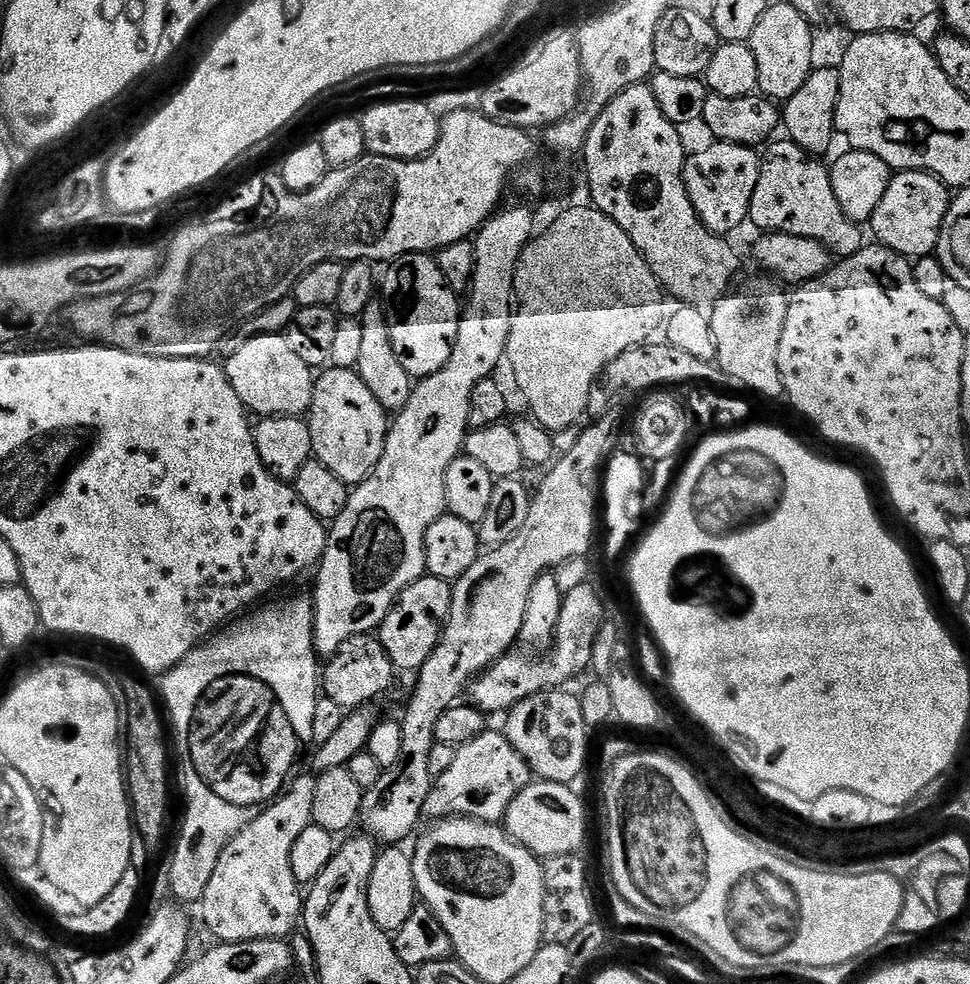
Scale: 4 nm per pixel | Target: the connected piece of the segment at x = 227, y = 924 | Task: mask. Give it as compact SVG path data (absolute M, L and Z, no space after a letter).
M298 776L224 847L218 858L218 866L214 866L214 874L210 874L210 882L206 882L206 890L198 901L198 907L205 926L217 936L215 939L219 943L284 940L295 928L297 931L301 923L302 888L296 883L294 870L290 870L290 854L302 830L313 823L316 776Z

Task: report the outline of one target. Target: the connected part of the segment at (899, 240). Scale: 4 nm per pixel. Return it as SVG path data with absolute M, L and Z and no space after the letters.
M897 171L890 186L886 186L886 194L882 202L878 202L878 210L874 210L870 221L872 232L876 235L875 243L894 250L899 256L931 257L938 246L949 203L950 189L938 177L928 172Z

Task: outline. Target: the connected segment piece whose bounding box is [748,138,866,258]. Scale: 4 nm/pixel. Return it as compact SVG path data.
M778 140L769 143L768 153L763 153L758 186L754 186L754 198L750 202L748 220L764 228L760 230L765 233L781 232L794 234L798 238L817 240L829 253L840 258L852 256L857 250L865 247L866 240L860 233L861 225L846 218L842 206L838 206L829 165L820 161L823 159L813 158L793 140Z

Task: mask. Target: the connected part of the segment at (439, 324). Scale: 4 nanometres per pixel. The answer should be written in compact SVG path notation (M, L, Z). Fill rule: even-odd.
M427 252L399 256L387 268L388 273L382 276L382 300L386 305L394 354L398 354L398 362L402 362L406 374L414 378L438 374L450 359L450 350L454 350L458 338L462 311L458 293L446 282L442 270Z

